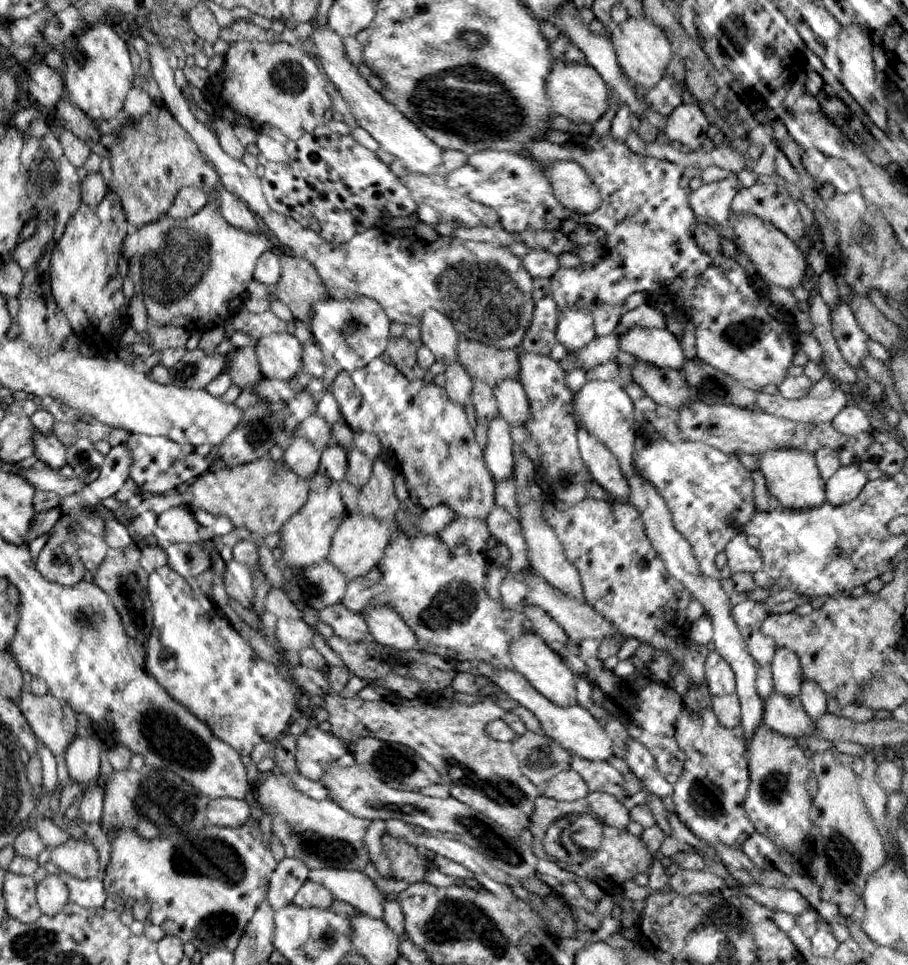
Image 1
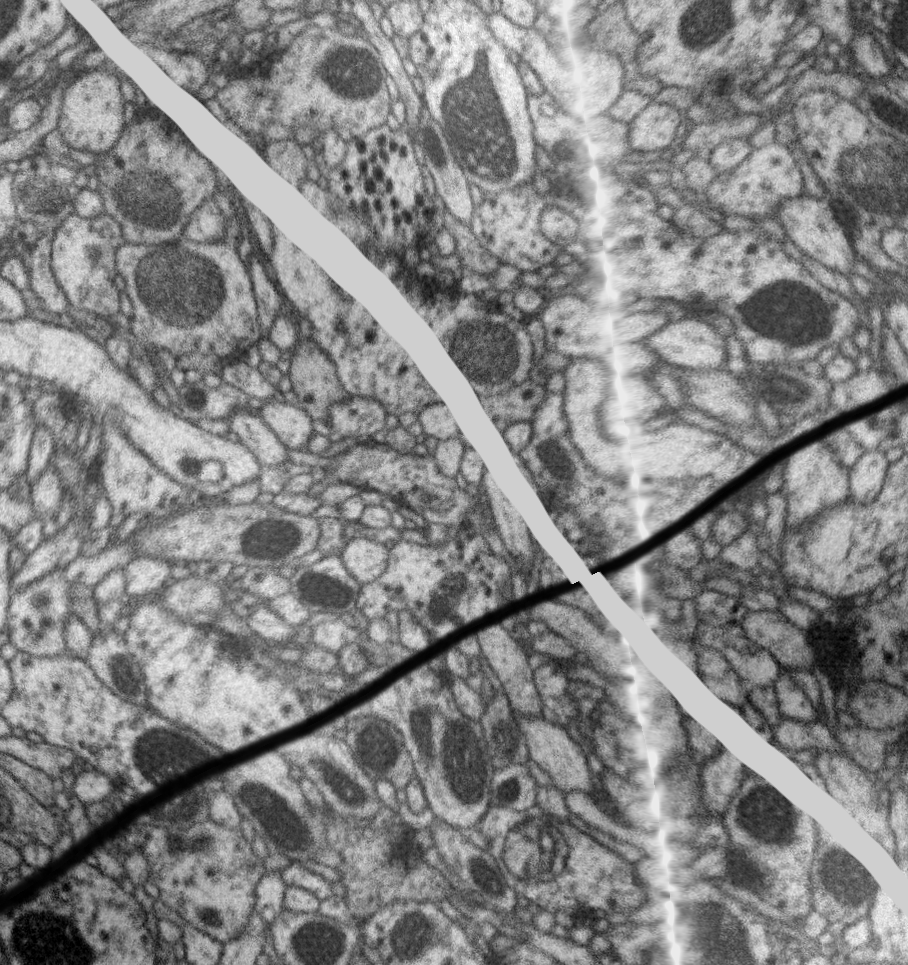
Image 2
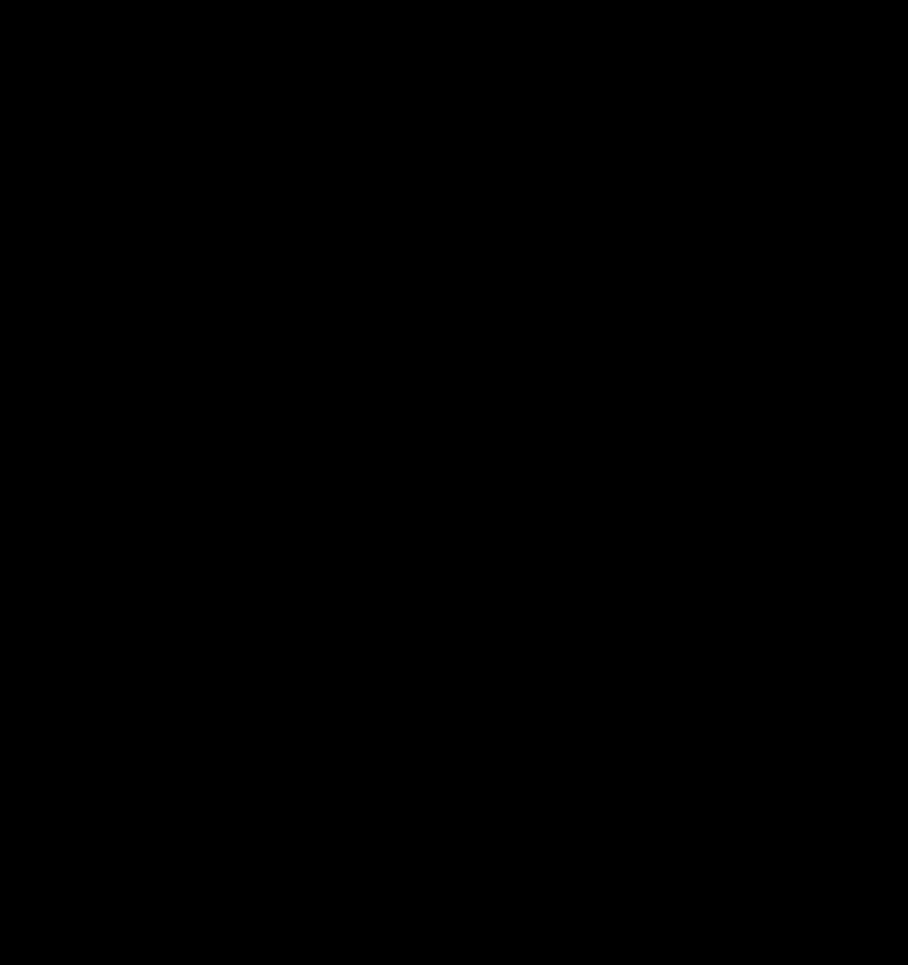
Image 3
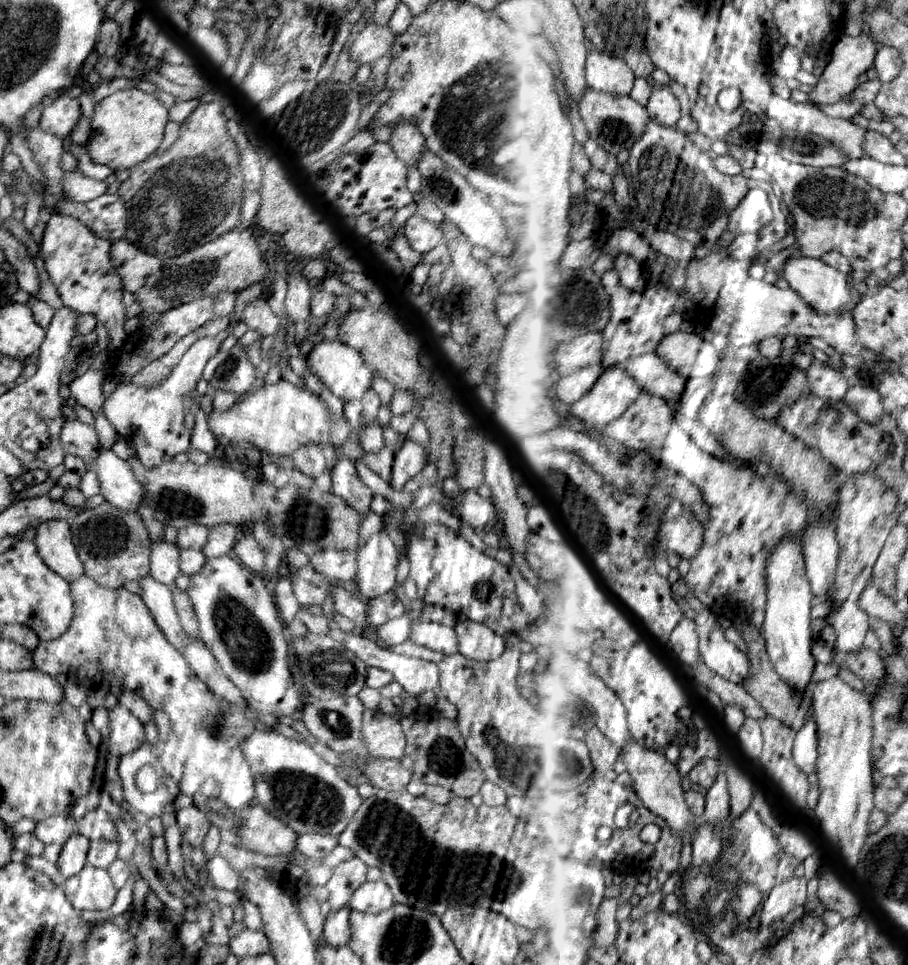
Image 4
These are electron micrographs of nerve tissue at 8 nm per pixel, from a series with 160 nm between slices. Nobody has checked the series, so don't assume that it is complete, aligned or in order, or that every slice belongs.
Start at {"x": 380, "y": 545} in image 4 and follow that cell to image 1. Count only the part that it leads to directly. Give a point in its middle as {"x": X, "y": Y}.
{"x": 358, "y": 545}

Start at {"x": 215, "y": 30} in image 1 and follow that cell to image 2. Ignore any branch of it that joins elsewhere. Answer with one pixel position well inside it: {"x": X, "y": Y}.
{"x": 250, "y": 8}

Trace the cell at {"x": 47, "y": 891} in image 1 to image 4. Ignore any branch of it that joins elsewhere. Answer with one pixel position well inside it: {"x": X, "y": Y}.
{"x": 93, "y": 890}

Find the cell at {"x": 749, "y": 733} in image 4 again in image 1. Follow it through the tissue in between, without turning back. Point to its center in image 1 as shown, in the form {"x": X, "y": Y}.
{"x": 787, "y": 670}

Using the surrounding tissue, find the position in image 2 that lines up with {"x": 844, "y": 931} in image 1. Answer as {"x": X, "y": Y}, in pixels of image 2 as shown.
{"x": 842, "y": 958}

